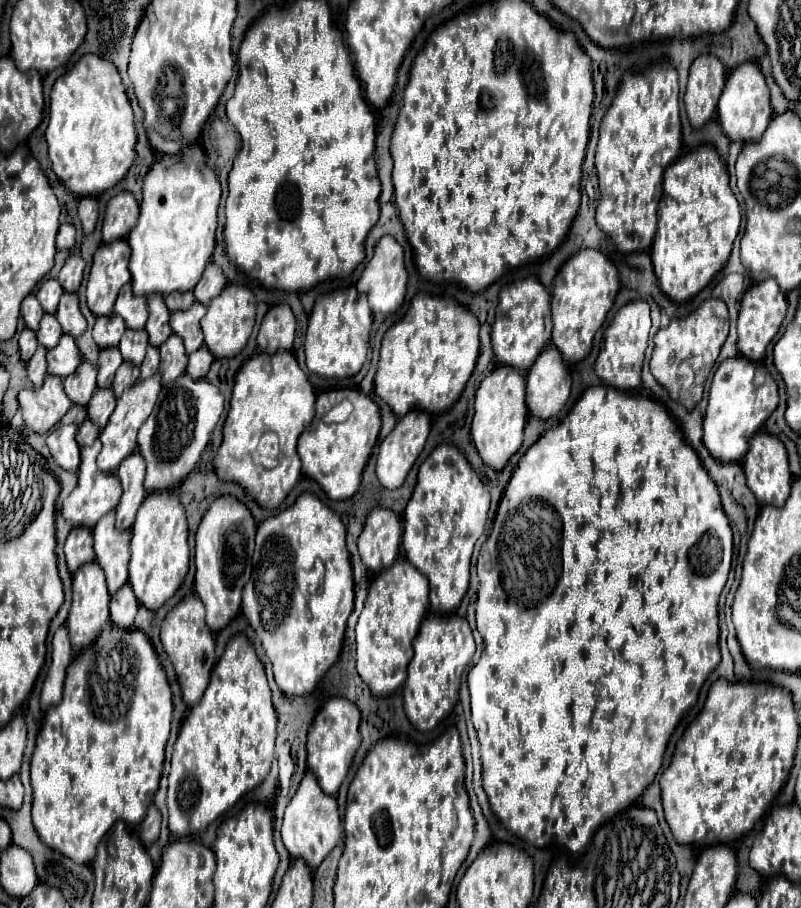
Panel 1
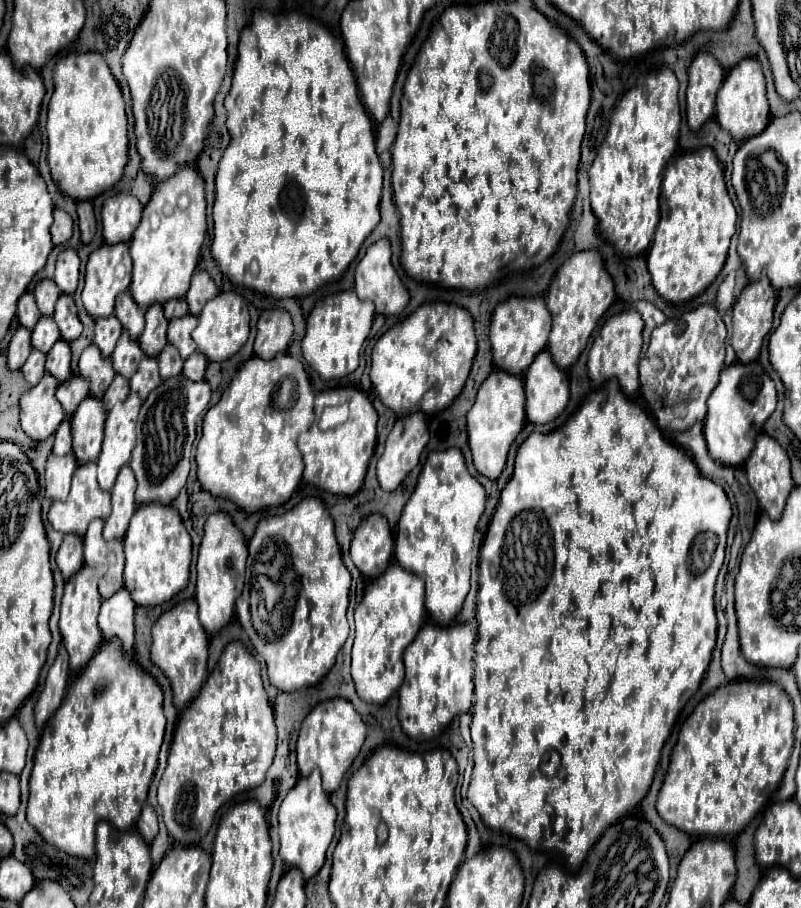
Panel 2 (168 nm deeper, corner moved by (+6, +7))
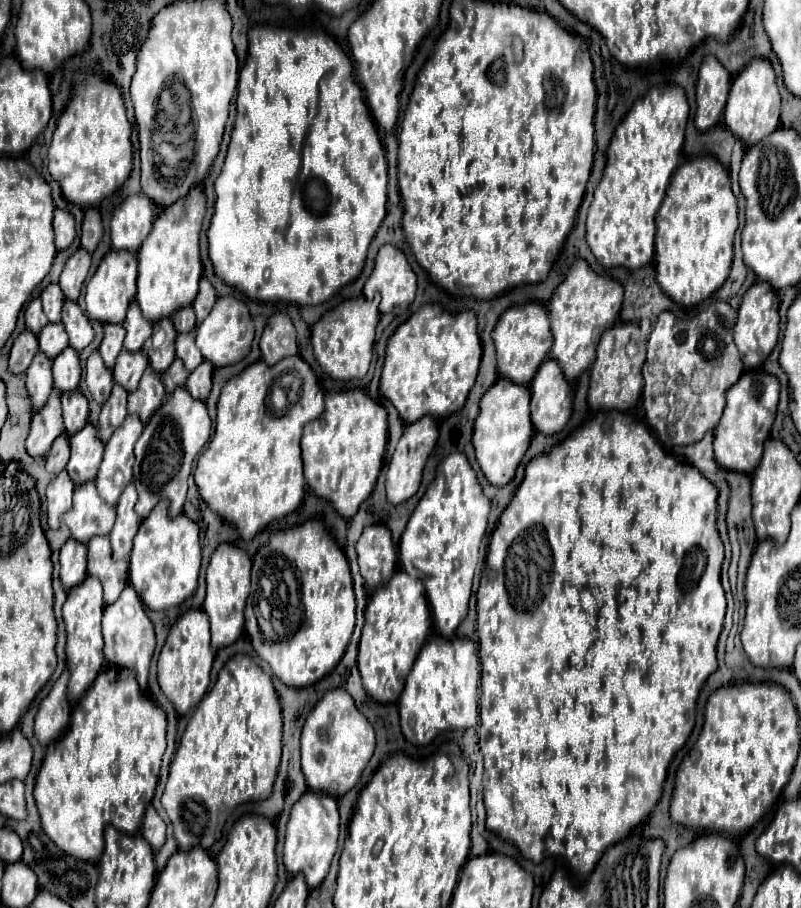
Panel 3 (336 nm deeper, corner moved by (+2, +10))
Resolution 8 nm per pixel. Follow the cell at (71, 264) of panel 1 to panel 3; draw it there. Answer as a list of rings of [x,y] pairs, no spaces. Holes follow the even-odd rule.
[[[79,248],[65,264],[63,272],[61,272],[61,280],[59,286],[65,294],[67,300],[77,300],[83,288],[83,282],[89,274],[89,266],[91,266],[91,254],[83,248]]]

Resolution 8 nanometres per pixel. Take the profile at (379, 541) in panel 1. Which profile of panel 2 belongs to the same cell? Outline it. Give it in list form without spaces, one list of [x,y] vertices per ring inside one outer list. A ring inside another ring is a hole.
[[[369,515],[359,525],[351,541],[351,559],[369,579],[385,573],[393,559],[393,535],[383,515]]]

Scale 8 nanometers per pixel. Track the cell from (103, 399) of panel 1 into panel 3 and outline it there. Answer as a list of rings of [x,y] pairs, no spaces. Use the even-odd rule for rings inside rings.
[[[85,424],[83,430],[71,436],[71,460],[67,472],[71,480],[79,486],[97,476],[99,464],[103,460],[103,442],[99,440],[99,430],[95,424]]]

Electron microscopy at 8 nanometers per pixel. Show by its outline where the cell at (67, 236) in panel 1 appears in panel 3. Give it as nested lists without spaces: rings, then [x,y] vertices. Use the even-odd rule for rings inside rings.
[[[55,210],[53,230],[55,230],[57,250],[71,246],[71,242],[75,240],[75,218],[73,218],[73,214],[69,214],[65,210]]]

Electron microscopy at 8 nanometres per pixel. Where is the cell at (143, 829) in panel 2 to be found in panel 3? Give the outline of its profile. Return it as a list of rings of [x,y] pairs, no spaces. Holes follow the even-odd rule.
[[[149,804],[143,818],[143,836],[151,844],[151,848],[157,852],[165,844],[165,822],[159,818],[155,808]]]

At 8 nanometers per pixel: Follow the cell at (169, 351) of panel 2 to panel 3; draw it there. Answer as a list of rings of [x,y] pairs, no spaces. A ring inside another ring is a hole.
[[[175,358],[173,364],[163,372],[163,384],[165,384],[167,394],[171,394],[171,390],[175,386],[183,386],[187,380],[187,374],[189,374],[189,370],[185,368],[185,364],[179,358]]]

